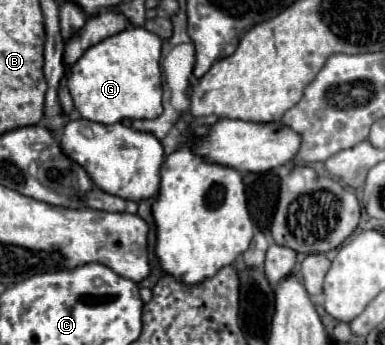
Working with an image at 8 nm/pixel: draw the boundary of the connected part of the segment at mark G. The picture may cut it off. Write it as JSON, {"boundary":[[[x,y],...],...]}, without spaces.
{"boundary":[[[143,27],[125,29],[117,35],[111,35],[111,37],[103,39],[101,43],[89,47],[81,55],[81,59],[77,59],[73,63],[71,75],[67,79],[67,89],[71,93],[75,109],[79,111],[79,115],[83,119],[97,121],[97,123],[117,123],[121,119],[155,119],[155,117],[159,117],[163,113],[159,59],[161,59],[161,39]]]}

